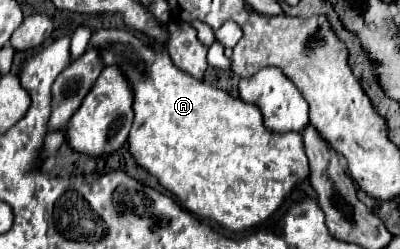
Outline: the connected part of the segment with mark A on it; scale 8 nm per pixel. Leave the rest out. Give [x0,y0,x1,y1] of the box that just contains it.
[89,30,311,232]

